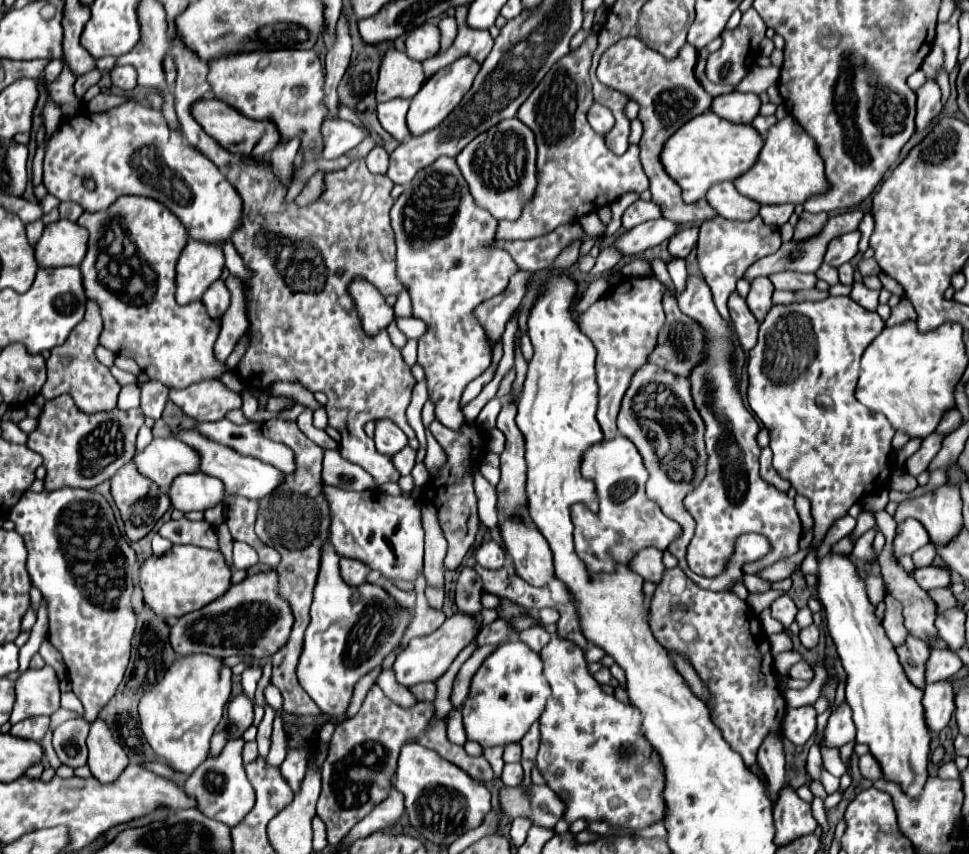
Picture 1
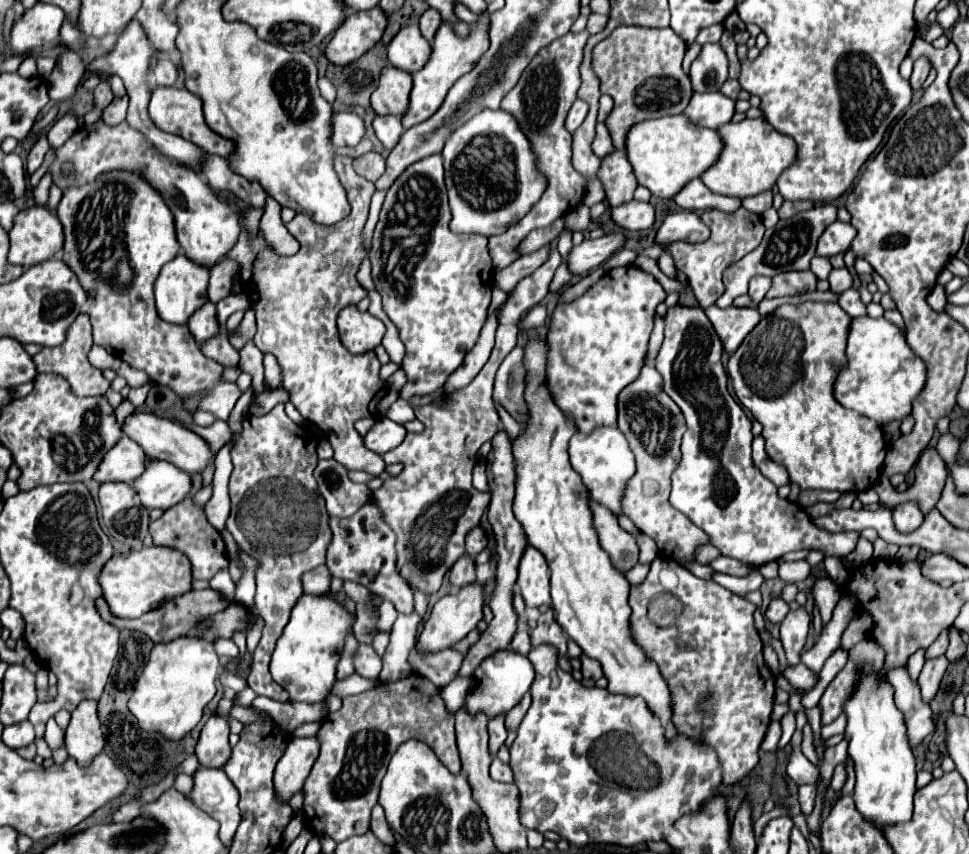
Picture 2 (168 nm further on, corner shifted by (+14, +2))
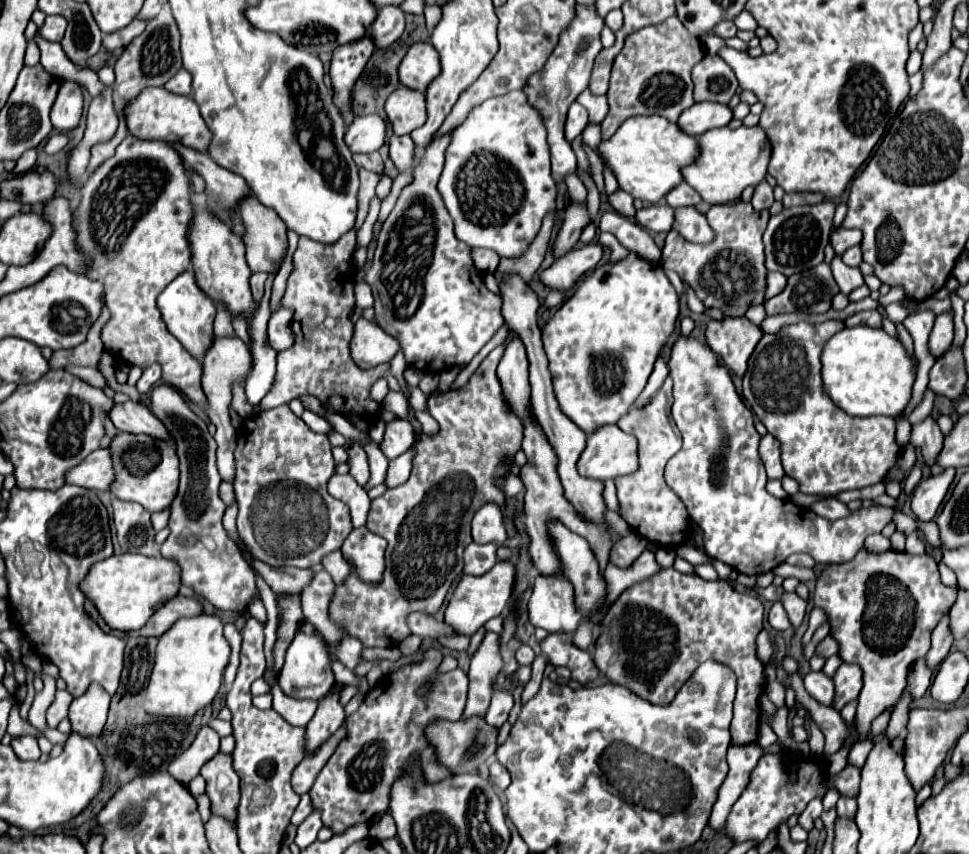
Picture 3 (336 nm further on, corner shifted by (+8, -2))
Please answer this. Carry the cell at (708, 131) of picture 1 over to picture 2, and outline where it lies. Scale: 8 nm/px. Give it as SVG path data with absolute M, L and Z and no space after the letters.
M668 115L636 123L626 137L626 155L638 183L660 199L672 199L688 181L700 177L704 169L710 169L718 161L722 149L724 141L716 129L698 127L686 115Z

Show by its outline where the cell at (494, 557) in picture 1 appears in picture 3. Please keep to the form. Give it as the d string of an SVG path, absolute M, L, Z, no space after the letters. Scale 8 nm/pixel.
M484 505L482 509L478 509L472 521L472 539L476 543L496 543L496 545L502 545L506 541L506 529L498 505Z

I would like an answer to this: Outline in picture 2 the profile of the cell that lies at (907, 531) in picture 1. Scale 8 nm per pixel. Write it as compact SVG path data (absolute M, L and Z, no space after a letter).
M906 503L906 505L898 505L892 511L892 519L896 525L898 533L912 533L914 529L918 529L918 525L924 521L920 509L916 509L916 503Z

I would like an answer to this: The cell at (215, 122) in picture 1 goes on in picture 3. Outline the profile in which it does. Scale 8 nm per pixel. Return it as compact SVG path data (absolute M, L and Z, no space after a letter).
M164 87L144 89L134 101L130 101L130 105L126 105L124 119L126 119L128 133L134 137L180 143L180 145L196 149L196 151L206 151L208 143L210 143L210 129L202 121L198 105L192 101L192 97L174 95L174 93L166 91Z

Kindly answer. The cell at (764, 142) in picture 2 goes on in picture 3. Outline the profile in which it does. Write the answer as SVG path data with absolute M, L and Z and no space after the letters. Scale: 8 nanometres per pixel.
M758 125L738 127L738 129L720 127L720 129L706 131L704 135L698 137L698 149L700 149L698 159L692 165L682 167L680 173L684 181L694 191L698 191L698 195L710 205L736 201L740 199L744 187L762 183L768 173L768 161L772 153L770 141Z

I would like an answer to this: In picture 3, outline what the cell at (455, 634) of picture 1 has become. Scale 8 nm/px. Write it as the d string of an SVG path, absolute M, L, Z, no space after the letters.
M496 561L496 565L486 575L464 575L446 607L446 623L454 627L458 633L464 633L466 637L474 635L488 619L498 617L504 611L504 607L512 599L514 583L516 567L512 561Z

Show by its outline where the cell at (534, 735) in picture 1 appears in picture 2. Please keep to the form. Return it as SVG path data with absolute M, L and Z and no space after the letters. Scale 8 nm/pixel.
M526 693L526 695L522 697L522 701L520 701L514 709L510 709L510 711L506 713L506 729L508 729L508 731L516 731L516 729L518 729L518 725L520 725L520 721L524 719L524 713L528 711L528 707L530 707L530 693Z

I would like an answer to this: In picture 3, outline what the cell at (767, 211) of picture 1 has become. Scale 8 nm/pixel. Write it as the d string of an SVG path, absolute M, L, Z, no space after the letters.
M764 181L762 185L756 185L756 191L754 191L754 195L752 195L752 207L754 209L768 209L768 207L772 207L772 203L774 203L774 195L772 195L772 187Z

